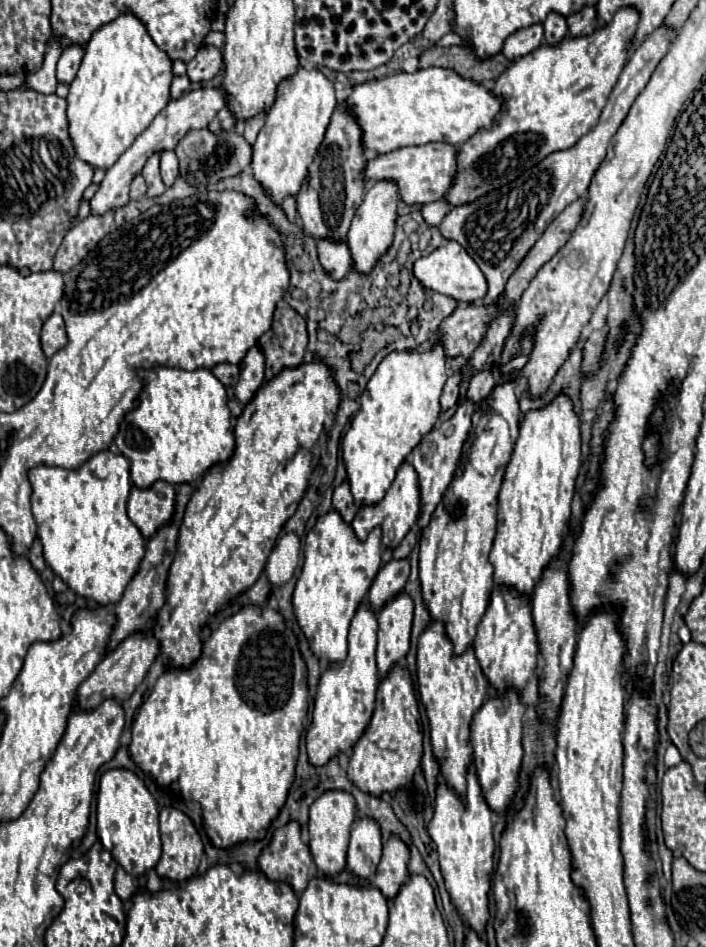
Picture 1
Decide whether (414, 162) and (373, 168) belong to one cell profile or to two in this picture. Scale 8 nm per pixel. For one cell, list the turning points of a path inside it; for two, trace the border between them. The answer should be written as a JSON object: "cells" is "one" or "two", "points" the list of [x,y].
{"cells":"one","points":[[384,171]]}

